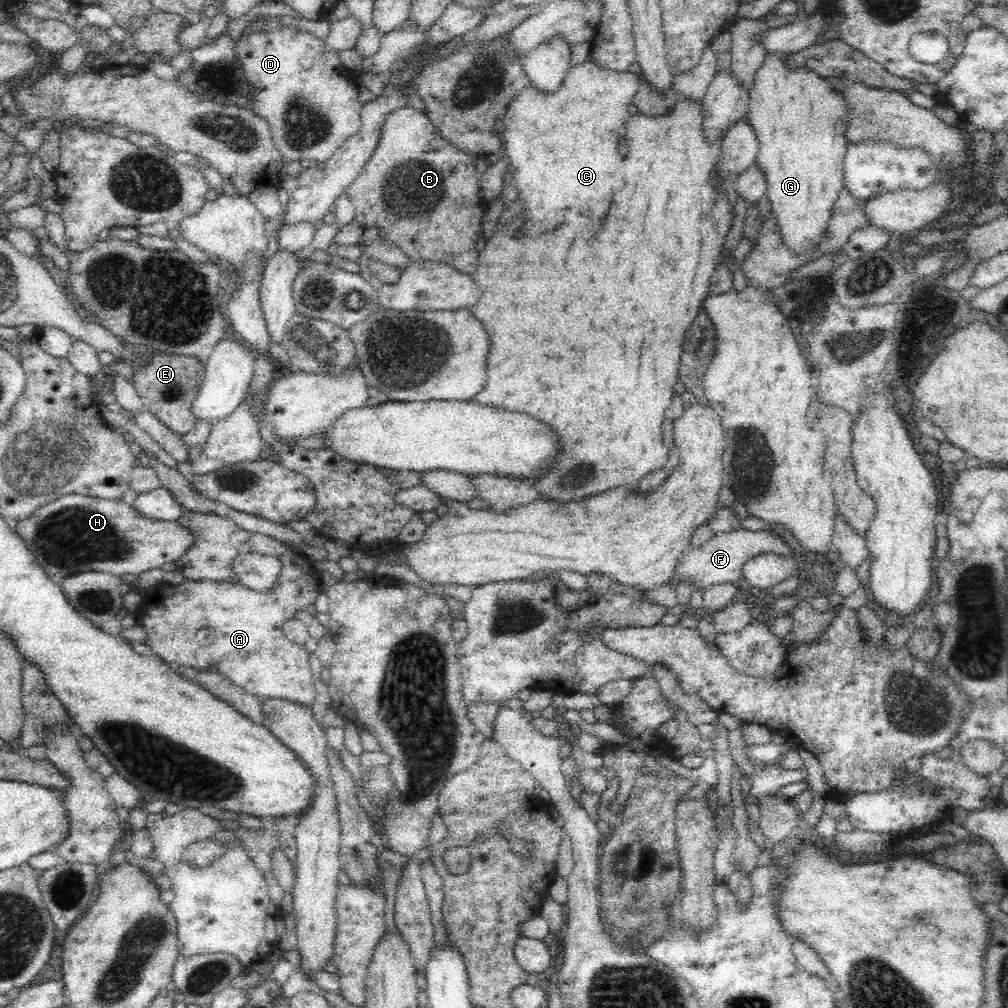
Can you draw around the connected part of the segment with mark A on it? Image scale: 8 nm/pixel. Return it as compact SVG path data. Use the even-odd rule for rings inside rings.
M287 547L279 559L282 561L280 576L277 586L270 593L260 593L240 582L227 580L216 582L186 579L177 586L158 584L143 595L142 605L135 611L137 624L140 624L147 634L143 650L169 665L191 666L200 671L220 673L243 691L259 698L286 698L292 702L312 705L316 689L308 663L310 654L304 649L304 645L293 643L284 636L283 626L288 619L295 618L296 610L306 610L309 605L314 605L318 595L323 592L320 572L315 569L310 559ZM200 628L212 628L214 641L202 644L200 640L196 640L196 632Z

